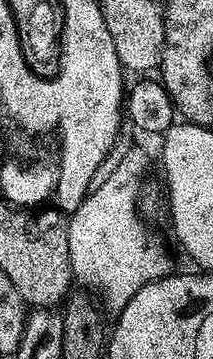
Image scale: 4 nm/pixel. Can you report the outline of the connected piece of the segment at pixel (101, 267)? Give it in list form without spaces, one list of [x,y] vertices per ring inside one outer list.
[[[128,148],[118,156],[115,157],[116,165],[107,169],[108,177],[104,181],[101,179],[80,203],[78,210],[68,216],[73,277],[93,288],[88,290],[95,293],[99,303],[107,311],[109,308],[112,314],[119,314],[142,286],[160,280],[170,272],[167,252],[148,237],[136,209],[140,187],[148,172],[148,152],[144,148]]]

